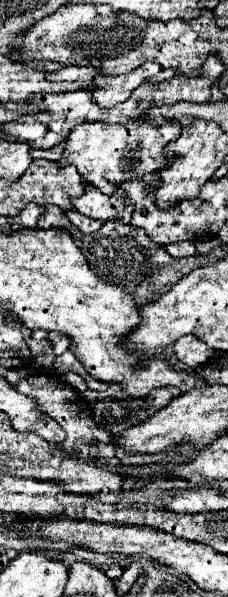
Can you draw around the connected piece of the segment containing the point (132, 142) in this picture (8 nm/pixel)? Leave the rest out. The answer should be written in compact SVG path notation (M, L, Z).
M167 119L163 125L153 125L149 121L135 121L129 125L109 125L99 121L81 123L67 137L61 165L75 165L81 175L91 173L91 183L109 195L121 181L161 171L167 163L167 155L163 149L179 135L181 123L177 119Z

